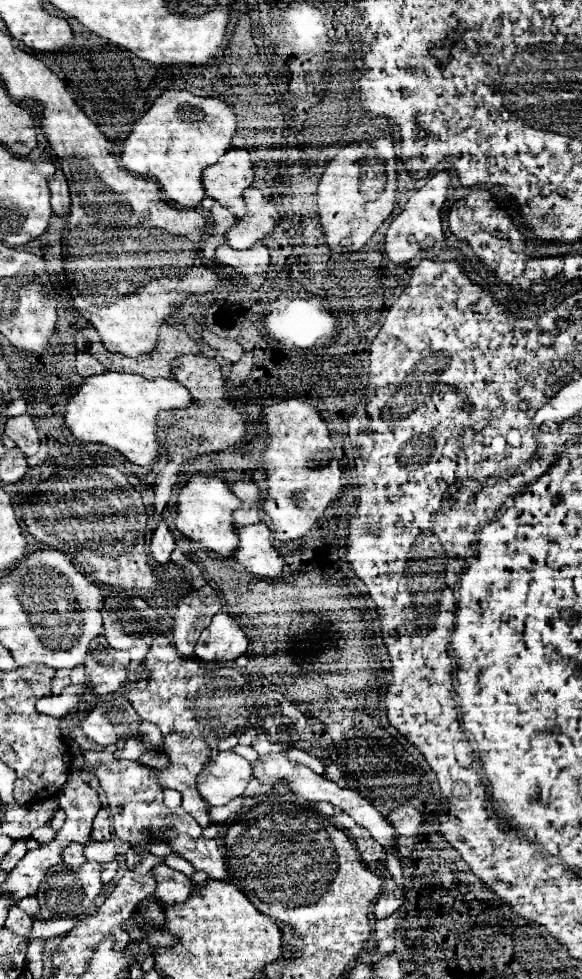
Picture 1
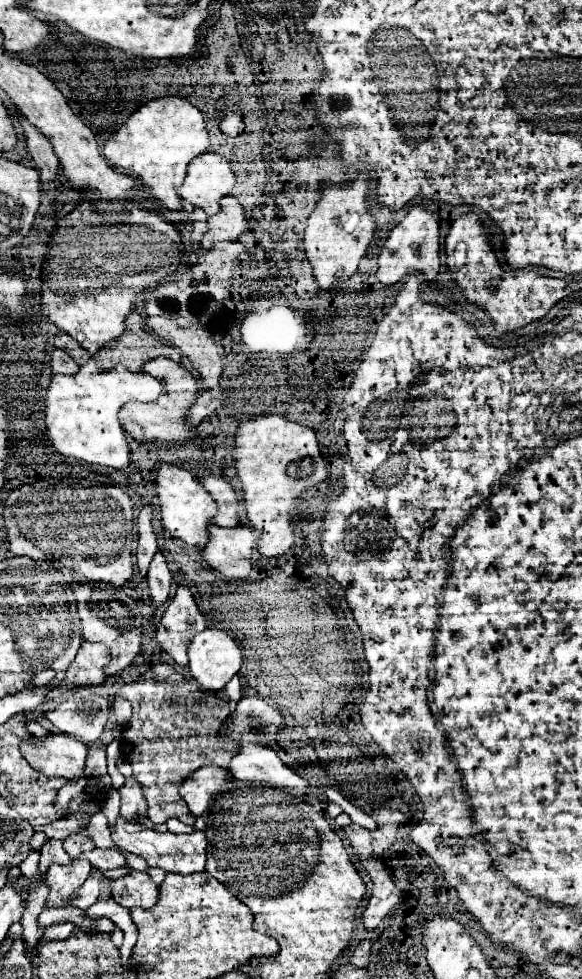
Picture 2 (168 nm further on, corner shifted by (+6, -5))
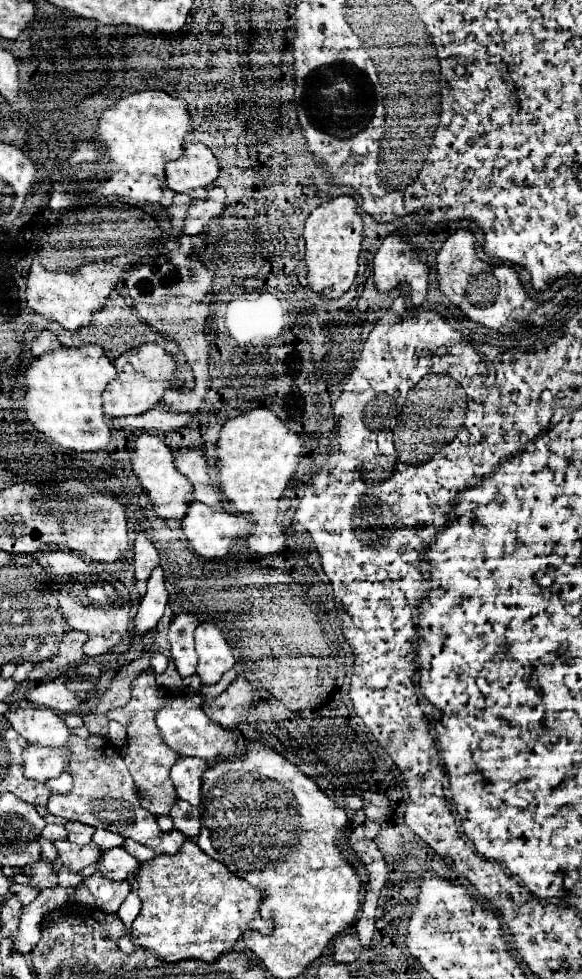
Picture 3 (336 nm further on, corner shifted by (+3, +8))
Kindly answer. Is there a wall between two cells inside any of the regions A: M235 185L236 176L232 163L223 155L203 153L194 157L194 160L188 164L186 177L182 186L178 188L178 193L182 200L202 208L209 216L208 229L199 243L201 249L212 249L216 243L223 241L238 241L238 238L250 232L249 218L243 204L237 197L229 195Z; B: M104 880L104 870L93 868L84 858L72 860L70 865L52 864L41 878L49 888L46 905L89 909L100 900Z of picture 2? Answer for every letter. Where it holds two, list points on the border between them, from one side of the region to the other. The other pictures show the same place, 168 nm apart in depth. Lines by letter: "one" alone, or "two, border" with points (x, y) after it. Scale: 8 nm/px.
A: two, border (228, 193), (220, 201), (220, 212), (209, 216)
B: two, border (93, 868), (81, 887), (70, 899), (69, 903), (71, 905)

